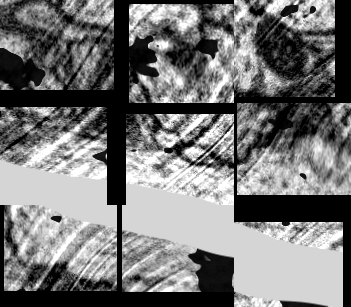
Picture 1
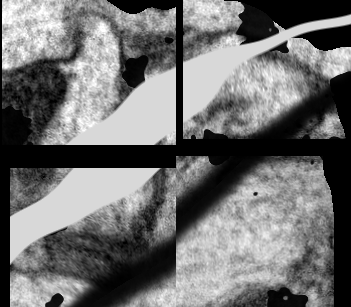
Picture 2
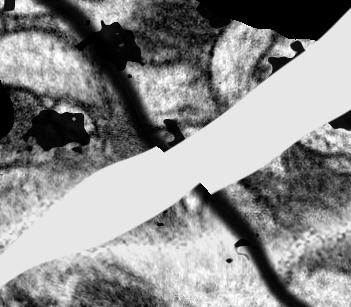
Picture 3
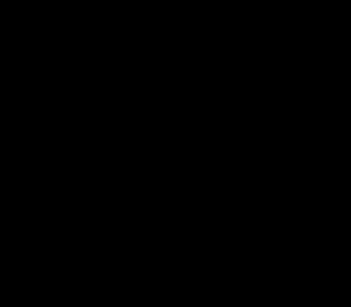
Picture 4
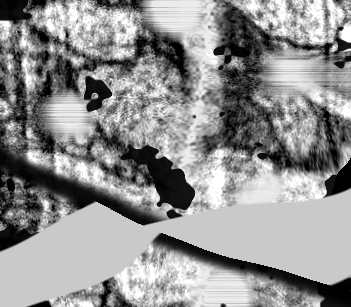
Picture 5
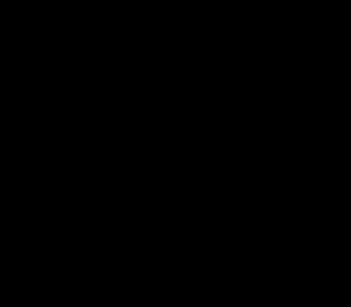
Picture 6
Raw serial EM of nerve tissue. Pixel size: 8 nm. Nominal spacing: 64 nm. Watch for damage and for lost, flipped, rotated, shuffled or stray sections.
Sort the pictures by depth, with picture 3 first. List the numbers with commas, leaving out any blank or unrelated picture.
3, 5, 1, 2

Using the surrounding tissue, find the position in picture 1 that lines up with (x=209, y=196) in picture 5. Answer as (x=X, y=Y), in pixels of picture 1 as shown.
(x=284, y=187)

